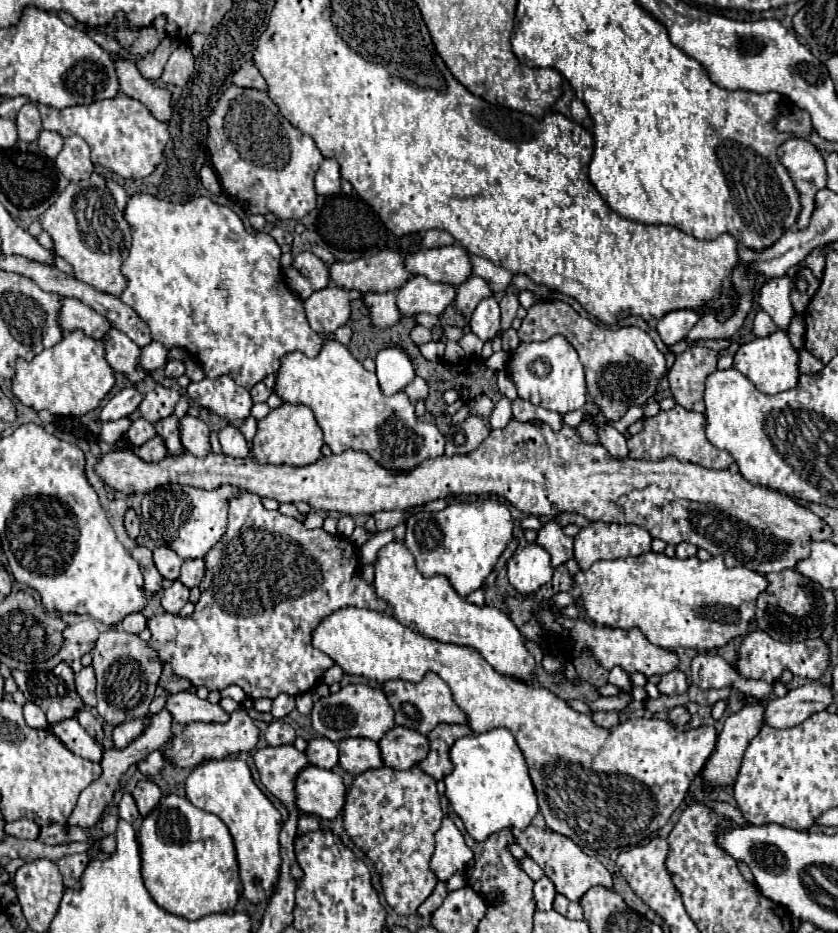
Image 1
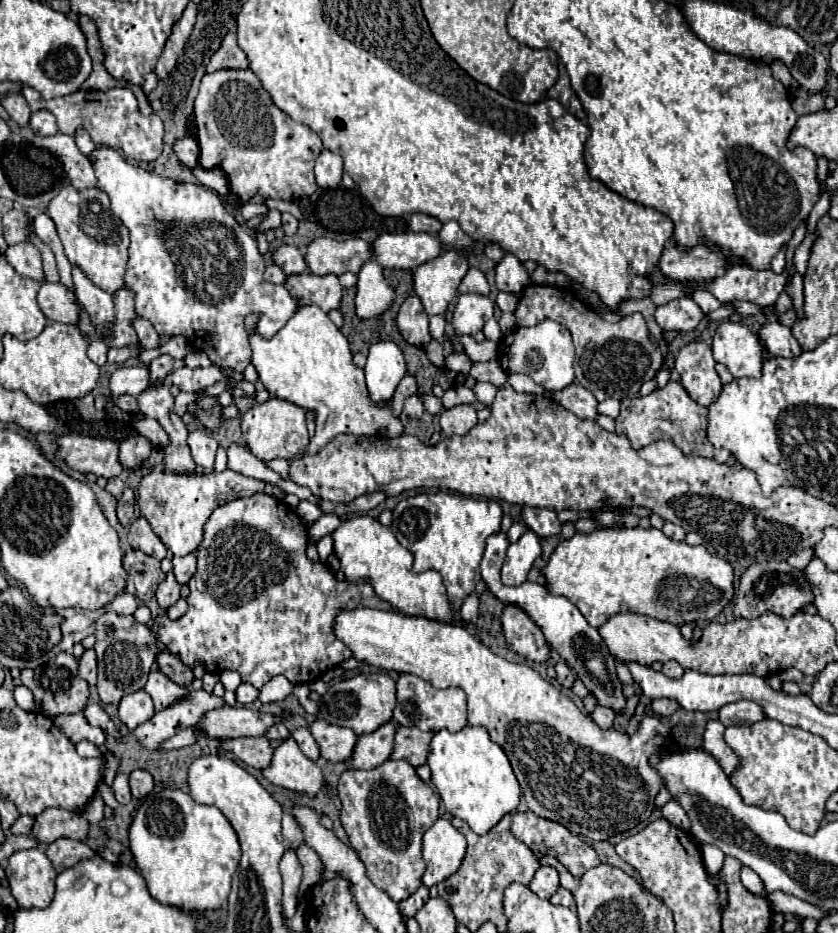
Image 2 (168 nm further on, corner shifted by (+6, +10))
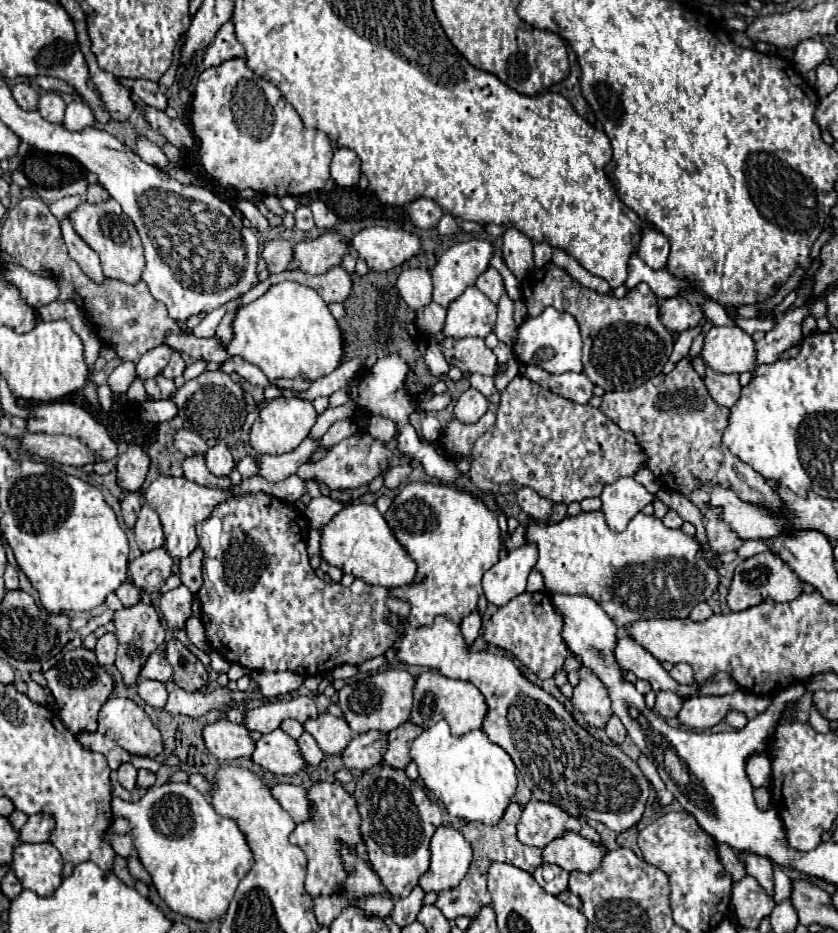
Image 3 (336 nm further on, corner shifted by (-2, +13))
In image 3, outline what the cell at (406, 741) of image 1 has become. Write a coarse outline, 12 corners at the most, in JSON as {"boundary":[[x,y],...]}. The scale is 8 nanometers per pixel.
{"boundary":[[386,733],[356,735],[342,753],[346,769],[380,765]]}

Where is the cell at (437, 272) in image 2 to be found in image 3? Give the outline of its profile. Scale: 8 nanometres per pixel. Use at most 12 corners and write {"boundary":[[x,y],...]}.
{"boundary":[[484,239],[452,245],[432,269],[434,303],[448,309],[486,271]]}

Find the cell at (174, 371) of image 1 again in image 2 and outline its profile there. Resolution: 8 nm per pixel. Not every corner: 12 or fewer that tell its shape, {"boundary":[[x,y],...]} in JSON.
{"boundary":[[162,354],[150,362],[150,380],[164,380],[172,372],[174,358]]}

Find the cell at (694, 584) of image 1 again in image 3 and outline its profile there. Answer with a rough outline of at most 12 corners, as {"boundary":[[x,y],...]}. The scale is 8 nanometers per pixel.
{"boundary":[[654,515],[532,521],[548,591],[616,627],[688,617],[720,585],[700,545]]}

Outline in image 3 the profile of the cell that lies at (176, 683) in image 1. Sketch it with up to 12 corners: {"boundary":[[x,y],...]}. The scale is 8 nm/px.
{"boundary":[[178,639],[168,641],[166,659],[178,687],[208,685],[208,669]]}

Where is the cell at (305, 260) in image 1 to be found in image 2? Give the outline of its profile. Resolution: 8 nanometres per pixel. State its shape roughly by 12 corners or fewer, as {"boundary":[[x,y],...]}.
{"boundary":[[282,244],[272,252],[284,274],[306,272],[304,256],[296,246]]}

